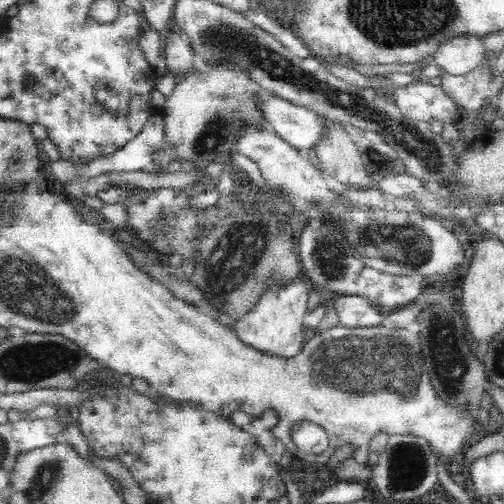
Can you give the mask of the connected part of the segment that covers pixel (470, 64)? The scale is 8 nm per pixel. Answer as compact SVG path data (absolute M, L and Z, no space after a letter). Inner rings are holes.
M472 34L444 41L431 57L442 72L462 76L485 62L482 39Z

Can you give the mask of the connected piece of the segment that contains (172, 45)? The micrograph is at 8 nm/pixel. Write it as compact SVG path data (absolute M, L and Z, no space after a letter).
M171 26L167 35L163 52L165 63L169 72L179 79L182 74L188 74L190 70L194 70L194 54L188 37L184 34Z

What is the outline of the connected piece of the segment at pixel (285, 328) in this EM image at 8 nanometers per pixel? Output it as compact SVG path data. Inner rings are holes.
M304 279L280 285L270 283L260 295L257 305L249 311L233 330L244 344L260 353L275 357L290 358L298 354L308 336L302 330L307 312L308 295L311 286Z

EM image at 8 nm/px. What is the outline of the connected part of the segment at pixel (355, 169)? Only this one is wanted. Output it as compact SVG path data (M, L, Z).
M321 117L323 137L315 144L316 156L322 172L326 172L343 186L372 190L376 183L368 177L355 142L344 127Z

